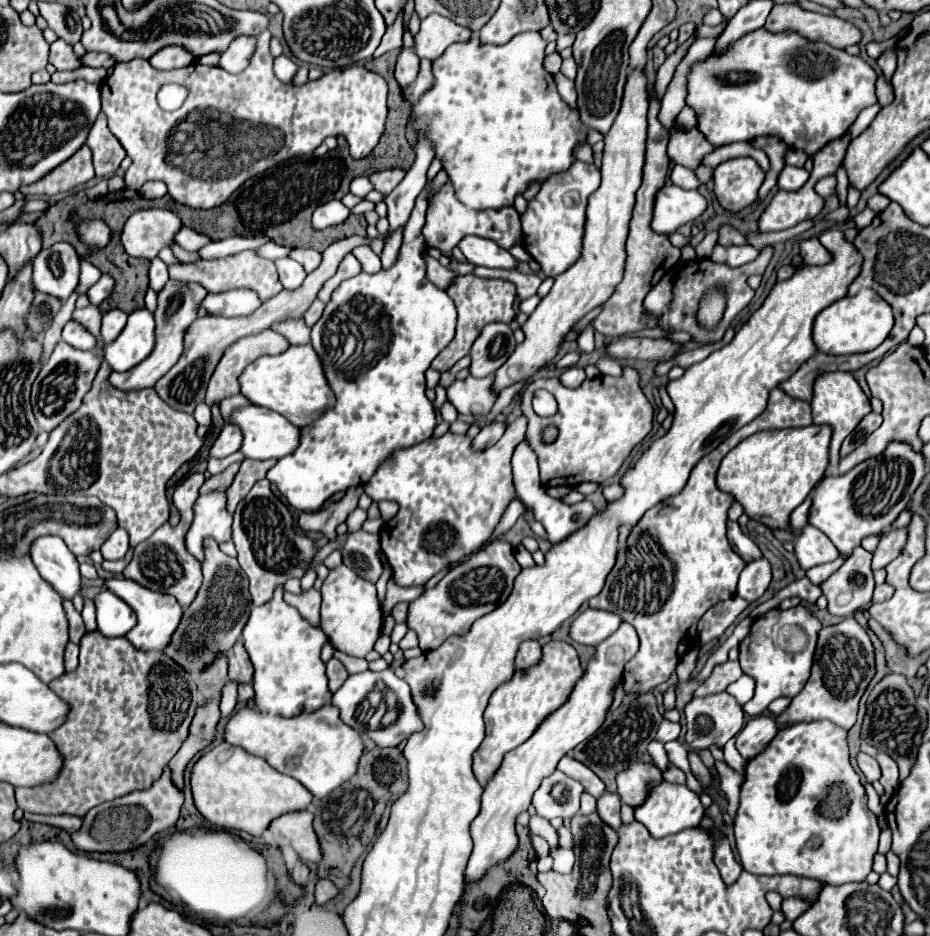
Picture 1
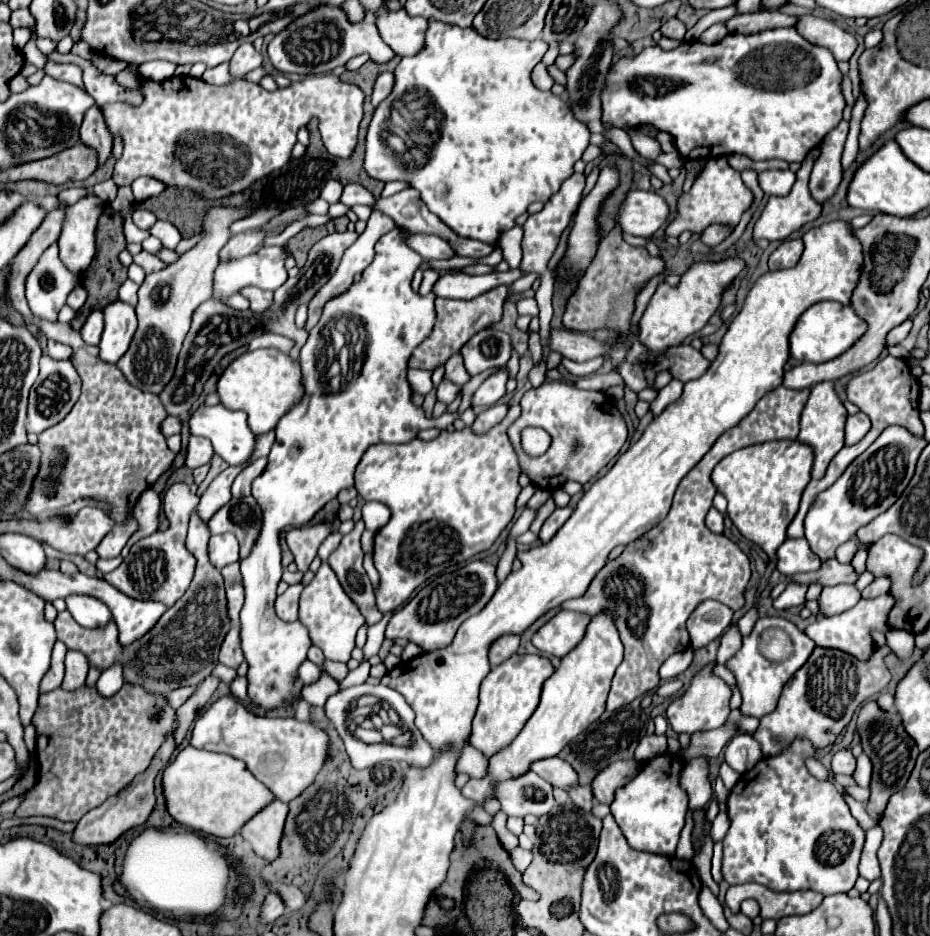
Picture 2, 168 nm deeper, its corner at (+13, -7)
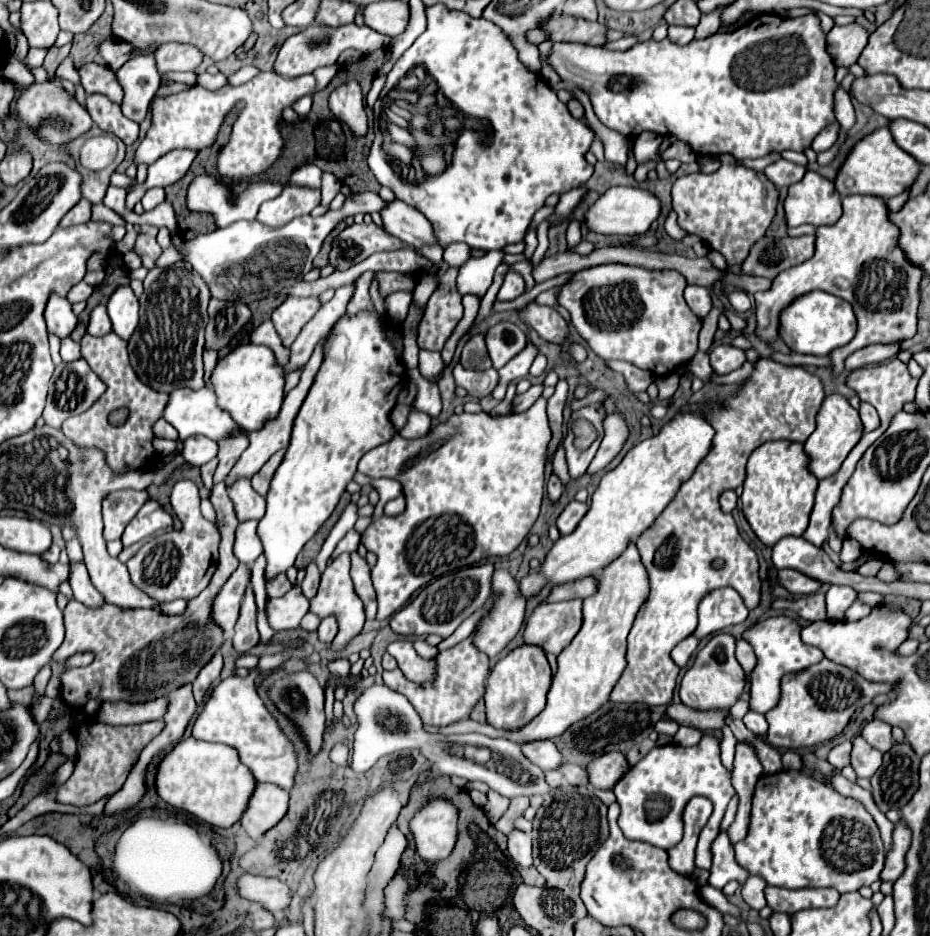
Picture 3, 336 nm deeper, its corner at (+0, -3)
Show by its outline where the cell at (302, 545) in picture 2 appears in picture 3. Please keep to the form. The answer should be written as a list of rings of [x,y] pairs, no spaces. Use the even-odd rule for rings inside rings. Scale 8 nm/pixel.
[[[311,561],[309,565],[307,565],[307,575],[305,575],[305,579],[303,579],[303,583],[301,583],[301,589],[303,589],[303,593],[311,599],[315,593],[317,593],[317,587],[319,587],[319,579],[321,579],[321,575],[319,575],[319,567],[317,567],[317,561]]]

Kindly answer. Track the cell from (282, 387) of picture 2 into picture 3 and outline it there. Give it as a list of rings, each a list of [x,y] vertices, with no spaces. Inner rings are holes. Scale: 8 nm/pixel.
[[[243,343],[223,357],[213,371],[213,391],[221,409],[229,411],[231,417],[247,431],[259,431],[267,421],[277,419],[281,403],[285,399],[285,371],[283,365],[273,359],[273,351],[265,345]]]

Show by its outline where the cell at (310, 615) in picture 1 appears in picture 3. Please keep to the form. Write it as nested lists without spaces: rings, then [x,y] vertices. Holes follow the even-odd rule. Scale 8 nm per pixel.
[[[295,585],[287,595],[279,599],[267,599],[267,619],[275,631],[297,629],[307,611],[309,611],[309,599],[301,595],[299,585]]]

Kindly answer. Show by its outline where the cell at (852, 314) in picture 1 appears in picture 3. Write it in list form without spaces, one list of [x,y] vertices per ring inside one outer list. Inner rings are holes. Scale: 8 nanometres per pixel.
[[[811,291],[805,297],[799,297],[781,313],[781,339],[789,345],[791,351],[807,355],[829,355],[833,349],[847,345],[857,331],[857,317],[849,301],[825,293]]]

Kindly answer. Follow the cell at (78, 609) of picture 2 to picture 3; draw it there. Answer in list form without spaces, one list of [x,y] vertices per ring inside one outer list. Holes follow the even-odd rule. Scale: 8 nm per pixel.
[[[69,563],[71,567],[71,577],[69,577],[69,585],[73,589],[73,597],[81,603],[85,603],[85,607],[103,607],[105,599],[101,599],[101,593],[93,587],[87,569],[83,563]]]

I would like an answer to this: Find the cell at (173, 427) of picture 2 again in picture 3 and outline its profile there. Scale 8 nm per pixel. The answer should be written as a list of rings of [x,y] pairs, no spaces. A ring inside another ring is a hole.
[[[159,419],[155,425],[153,425],[153,431],[155,431],[155,435],[157,437],[161,437],[161,439],[179,439],[179,435],[177,435],[177,429],[171,425],[171,423],[167,423],[165,419]]]

